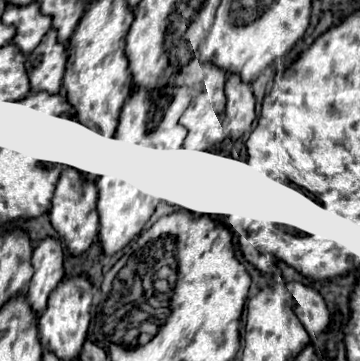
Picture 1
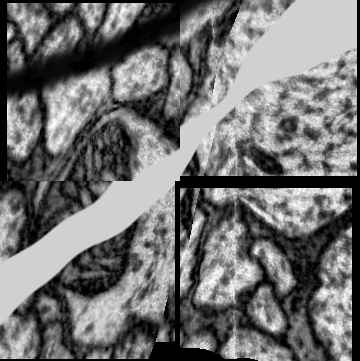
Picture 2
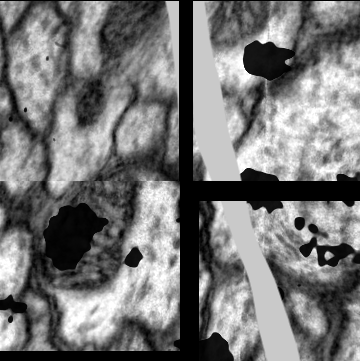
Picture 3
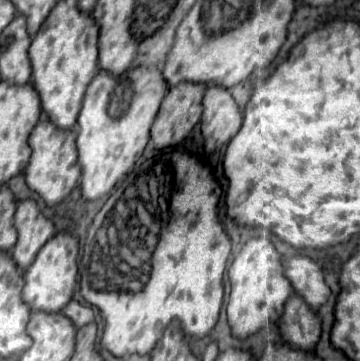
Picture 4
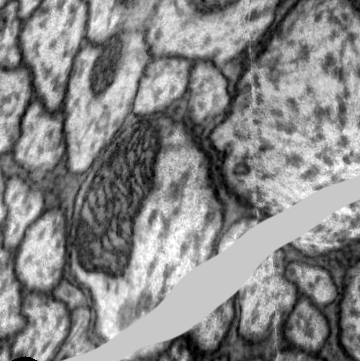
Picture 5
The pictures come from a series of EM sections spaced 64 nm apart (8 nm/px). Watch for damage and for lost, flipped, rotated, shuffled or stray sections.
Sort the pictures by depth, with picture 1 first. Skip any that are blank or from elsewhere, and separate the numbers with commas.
1, 2, 3, 4, 5

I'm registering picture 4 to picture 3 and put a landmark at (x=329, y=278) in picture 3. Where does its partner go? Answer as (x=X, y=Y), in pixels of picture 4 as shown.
(x=330, y=249)

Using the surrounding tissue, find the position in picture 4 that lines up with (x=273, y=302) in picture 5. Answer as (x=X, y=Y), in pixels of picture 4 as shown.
(x=265, y=288)

